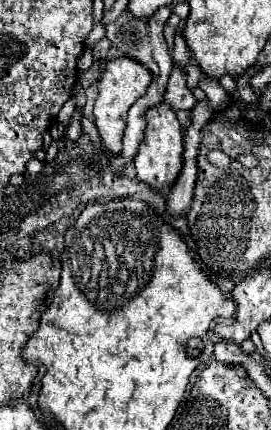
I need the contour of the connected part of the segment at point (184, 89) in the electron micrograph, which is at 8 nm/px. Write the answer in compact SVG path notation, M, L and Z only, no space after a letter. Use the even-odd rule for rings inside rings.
M172 68L172 74L170 74L170 80L168 80L168 86L166 86L166 94L164 94L164 100L168 106L172 106L172 110L180 110L180 108L186 108L186 106L196 106L196 96L192 94L192 90L186 86L186 78L184 78L184 70L180 68Z

